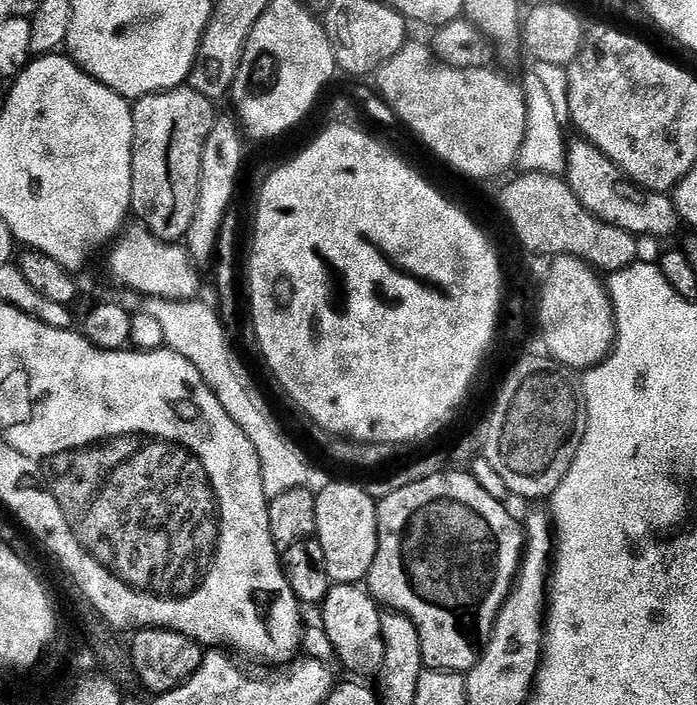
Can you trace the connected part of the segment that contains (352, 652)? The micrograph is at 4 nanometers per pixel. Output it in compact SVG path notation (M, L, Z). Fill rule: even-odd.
M333 584L324 603L319 605L318 612L321 622L324 623L321 624L322 631L326 638L330 638L331 655L336 655L341 666L356 675L353 677L375 677L384 664L384 640L380 636L382 608L373 600L367 587L360 584Z

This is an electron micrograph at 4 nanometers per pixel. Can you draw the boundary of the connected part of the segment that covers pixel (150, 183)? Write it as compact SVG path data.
M187 86L172 88L168 92L155 92L153 96L144 96L132 104L132 117L134 118L134 142L132 143L132 211L131 215L139 223L150 230L159 240L167 244L174 244L183 241L190 230L190 222L194 222L194 210L198 202L198 190L200 189L200 167L202 166L202 150L206 146L206 138L214 126L218 115L217 105L207 100L202 94Z

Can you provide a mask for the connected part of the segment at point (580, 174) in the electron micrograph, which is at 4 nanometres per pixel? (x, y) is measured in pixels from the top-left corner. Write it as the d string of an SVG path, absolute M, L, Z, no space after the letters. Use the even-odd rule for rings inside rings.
M583 138L567 141L566 170L563 179L568 181L574 198L590 210L602 222L618 226L637 238L643 236L668 236L678 225L676 208L671 195L663 192L645 192L640 185L628 179L628 175L619 168L602 150L598 150L590 141Z

